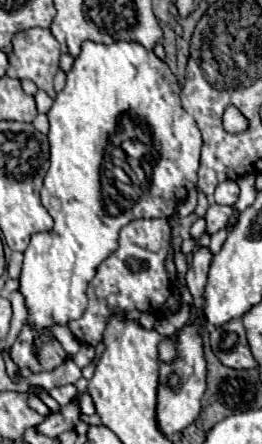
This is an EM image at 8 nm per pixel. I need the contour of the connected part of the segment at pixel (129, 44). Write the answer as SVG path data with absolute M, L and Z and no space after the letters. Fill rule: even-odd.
M85 40L81 44L81 52L73 62L73 68L67 72L67 84L57 94L49 116L49 132L47 134L51 146L51 166L45 174L41 188L41 202L49 210L55 220L51 232L36 233L31 236L31 244L25 250L23 270L21 270L21 292L27 300L29 318L35 328L49 328L51 324L67 324L69 320L79 318L87 308L85 288L95 276L95 268L117 248L117 238L123 226L137 218L169 218L173 210L185 200L187 192L195 186L199 156L203 148L201 132L195 120L181 106L181 88L177 78L169 70L167 62L157 58L153 50L147 50L143 44L133 40L117 40L113 44L97 44L93 40ZM123 112L133 112L151 128L153 146L159 152L159 160L153 166L151 176L151 196L141 196L133 202L131 208L121 212L121 216L105 214L103 198L101 198L101 160L107 146L107 138L117 128L117 120Z

